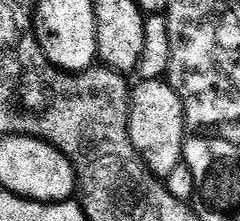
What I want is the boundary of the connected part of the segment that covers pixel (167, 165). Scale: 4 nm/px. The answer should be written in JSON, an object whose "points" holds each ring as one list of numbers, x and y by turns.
{"points":[[145,78,131,88,132,104,128,107,128,128,132,144,141,159,144,160,149,171,157,177,172,175,176,166,181,166,185,158,184,136,186,124,184,122,184,106,178,93,166,81,159,78]]}

